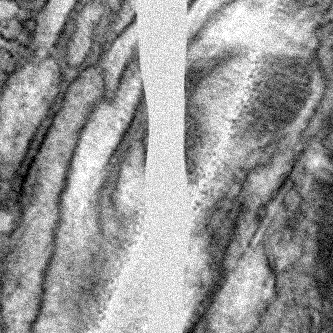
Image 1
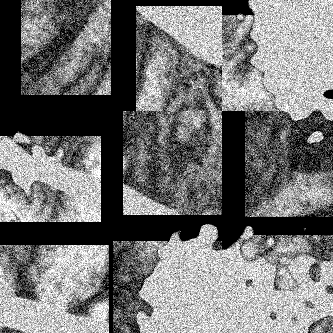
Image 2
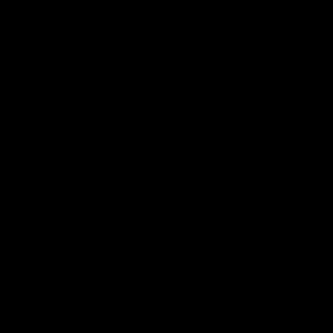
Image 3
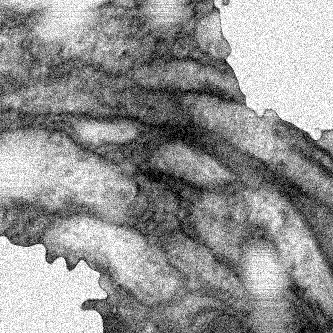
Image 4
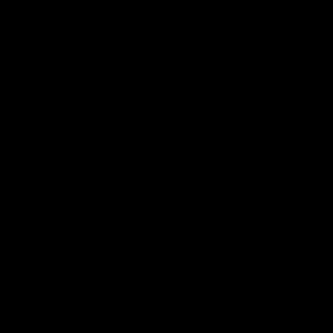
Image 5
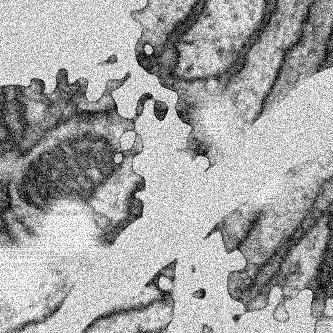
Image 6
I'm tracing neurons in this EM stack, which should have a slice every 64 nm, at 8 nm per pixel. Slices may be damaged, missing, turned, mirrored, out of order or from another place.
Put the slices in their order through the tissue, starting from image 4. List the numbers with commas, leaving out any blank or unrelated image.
4, 2, 1, 6

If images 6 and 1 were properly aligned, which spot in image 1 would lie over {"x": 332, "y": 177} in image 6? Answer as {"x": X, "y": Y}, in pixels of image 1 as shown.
{"x": 7, "y": 236}

